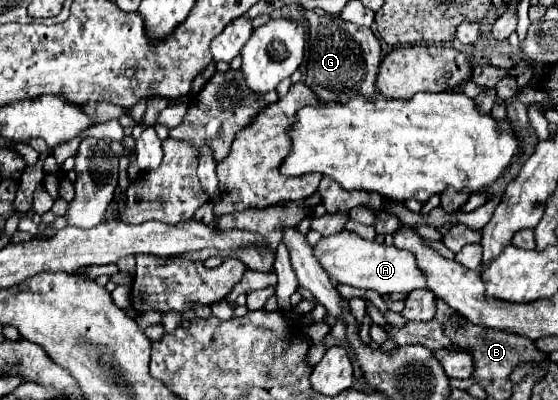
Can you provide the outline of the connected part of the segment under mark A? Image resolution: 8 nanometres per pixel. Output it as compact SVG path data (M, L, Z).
M343 230L335 236L321 238L313 246L313 254L327 272L329 278L335 278L339 284L349 284L363 290L375 290L381 296L393 292L405 292L425 288L423 272L415 266L415 256L411 252L399 250L395 246L383 246L377 242L369 242L355 232Z

